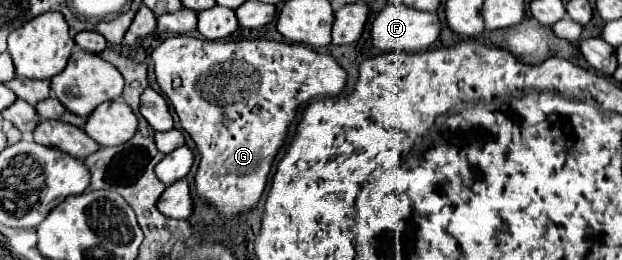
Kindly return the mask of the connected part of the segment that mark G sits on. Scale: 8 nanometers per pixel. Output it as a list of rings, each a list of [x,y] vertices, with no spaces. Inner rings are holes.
[[[170,36],[152,50],[150,58],[154,60],[160,92],[170,100],[180,118],[180,126],[192,136],[200,152],[196,194],[214,208],[222,220],[248,218],[256,210],[274,158],[284,146],[288,126],[294,122],[298,106],[316,96],[336,96],[346,86],[346,72],[332,56],[318,54],[302,44],[259,39],[210,42],[192,36]]]

